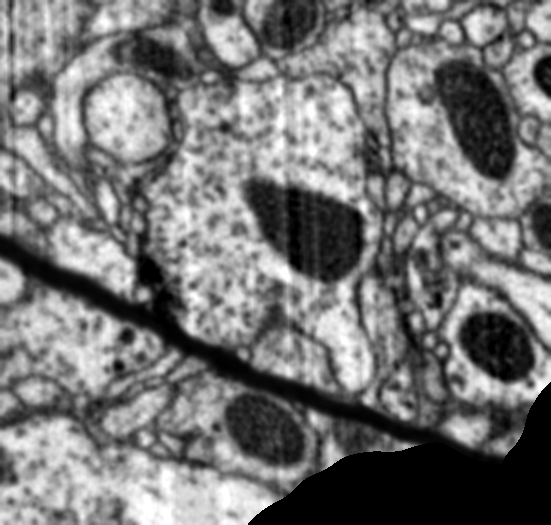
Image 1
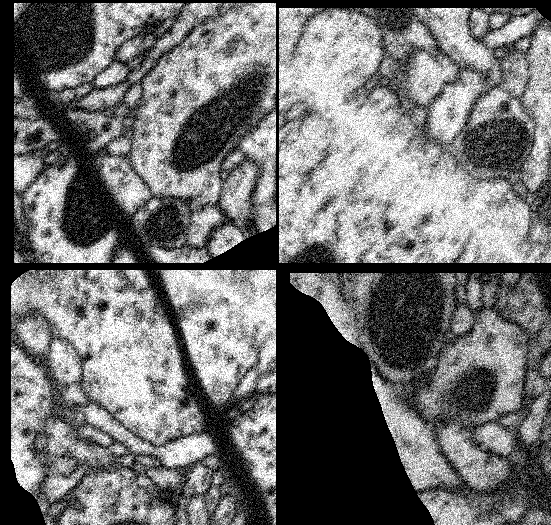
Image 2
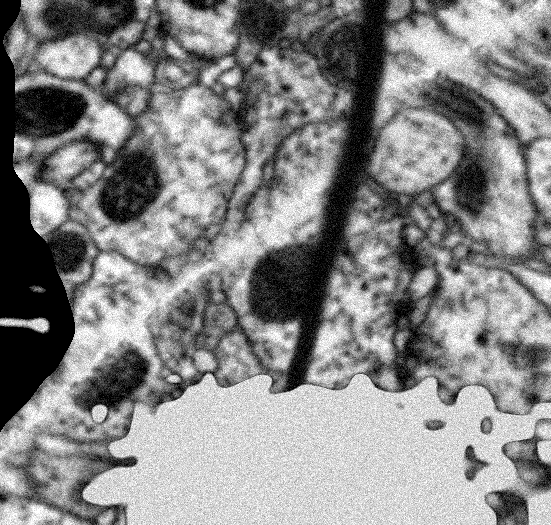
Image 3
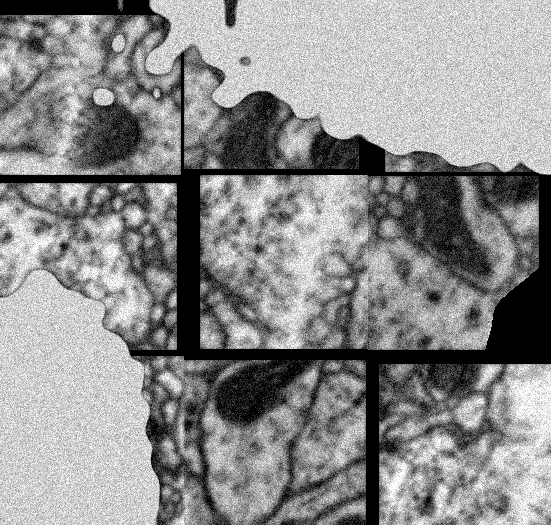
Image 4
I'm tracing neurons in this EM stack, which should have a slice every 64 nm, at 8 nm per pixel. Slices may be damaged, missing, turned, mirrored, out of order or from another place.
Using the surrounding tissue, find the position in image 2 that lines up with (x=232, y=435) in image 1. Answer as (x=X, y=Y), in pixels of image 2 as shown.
(x=385, y=287)

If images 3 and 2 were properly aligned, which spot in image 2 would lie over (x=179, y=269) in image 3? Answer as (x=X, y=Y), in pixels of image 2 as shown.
(x=111, y=136)

